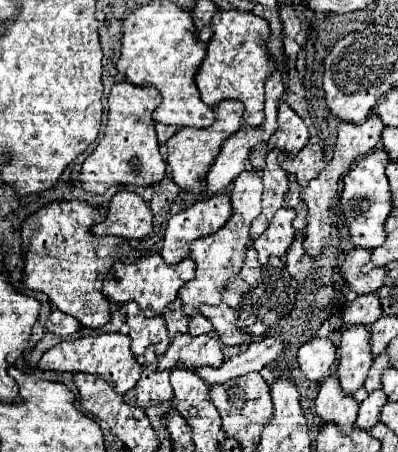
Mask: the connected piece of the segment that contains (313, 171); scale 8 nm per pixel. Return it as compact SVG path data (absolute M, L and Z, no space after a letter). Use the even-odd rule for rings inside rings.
M317 143L305 145L305 149L301 149L301 153L297 153L297 157L285 157L285 153L281 153L279 161L287 173L295 175L295 179L301 187L307 187L307 183L325 167L323 149Z

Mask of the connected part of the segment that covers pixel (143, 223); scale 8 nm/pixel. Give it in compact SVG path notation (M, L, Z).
M119 191L109 203L109 215L103 223L93 225L93 235L117 235L123 239L143 239L151 233L153 215L141 195Z

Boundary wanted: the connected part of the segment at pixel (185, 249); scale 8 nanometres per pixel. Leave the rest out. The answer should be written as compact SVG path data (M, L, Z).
M217 193L207 201L199 201L177 215L173 215L167 223L167 231L163 237L163 261L173 265L189 255L189 245L193 239L215 233L225 225L231 215L229 193Z

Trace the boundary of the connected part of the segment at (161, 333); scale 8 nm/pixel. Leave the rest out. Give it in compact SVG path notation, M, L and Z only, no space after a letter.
M127 303L127 325L129 325L129 337L131 337L131 351L135 355L141 355L147 345L155 345L155 353L163 355L169 347L169 335L167 335L167 323L163 315L159 317L145 317L137 303Z

